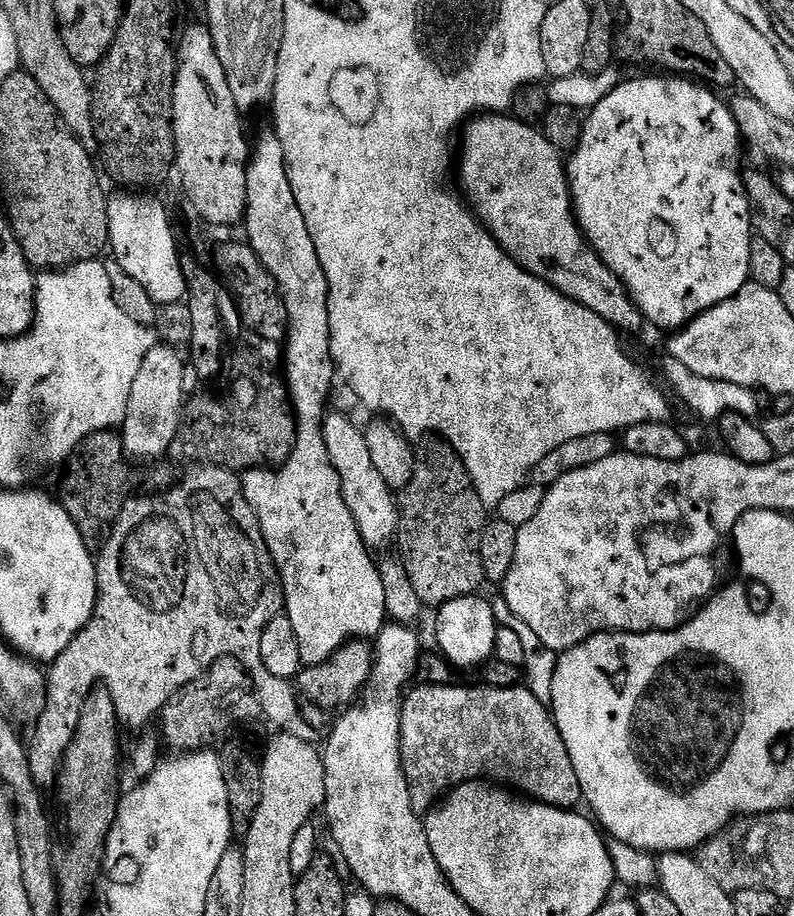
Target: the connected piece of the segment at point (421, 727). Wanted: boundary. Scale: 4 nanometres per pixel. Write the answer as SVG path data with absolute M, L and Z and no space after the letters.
M454 684L413 687L405 695L400 710L400 767L404 769L408 793L417 813L427 813L449 790L473 782L491 782L515 790L529 801L549 804L552 808L572 810L577 807L576 803L581 803L580 785L576 783L574 768L568 761L568 751L560 741L560 732L551 711L528 687L455 688Z

